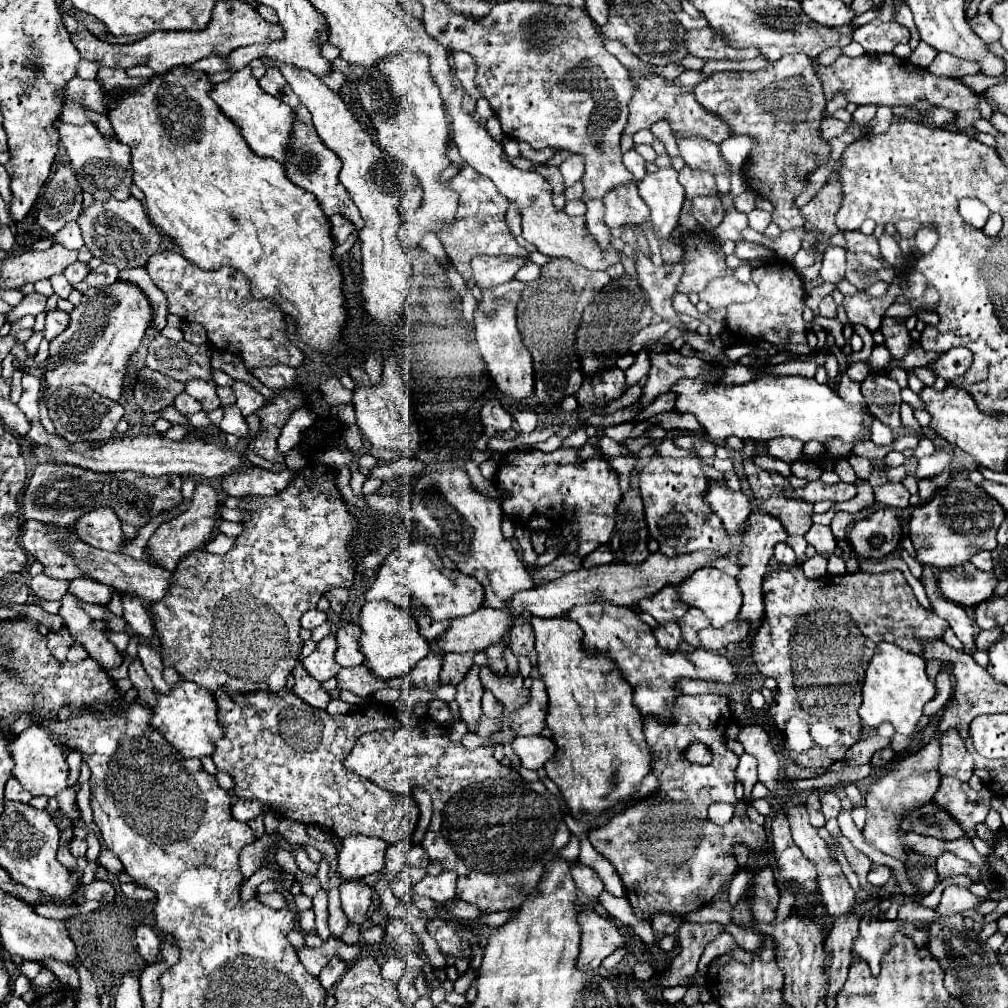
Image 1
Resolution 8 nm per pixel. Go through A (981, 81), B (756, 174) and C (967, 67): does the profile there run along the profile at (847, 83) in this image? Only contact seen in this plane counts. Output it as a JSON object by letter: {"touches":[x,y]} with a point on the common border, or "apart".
{"A":{"touches":[969,87]},"B":{"touches":[821,84]},"C":{"touches":[941,76]}}

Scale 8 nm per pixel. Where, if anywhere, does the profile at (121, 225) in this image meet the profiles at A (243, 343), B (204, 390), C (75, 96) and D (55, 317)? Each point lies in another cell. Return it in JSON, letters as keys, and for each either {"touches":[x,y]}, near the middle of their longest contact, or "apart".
{"A":{"touches":[152,256]},"B":"apart","C":"apart","D":"apart"}

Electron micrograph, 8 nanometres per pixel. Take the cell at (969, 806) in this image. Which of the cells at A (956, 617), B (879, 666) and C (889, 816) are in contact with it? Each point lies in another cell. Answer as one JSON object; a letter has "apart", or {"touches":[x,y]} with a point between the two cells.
{"A":"apart","B":"apart","C":{"touches":[937,789]}}

